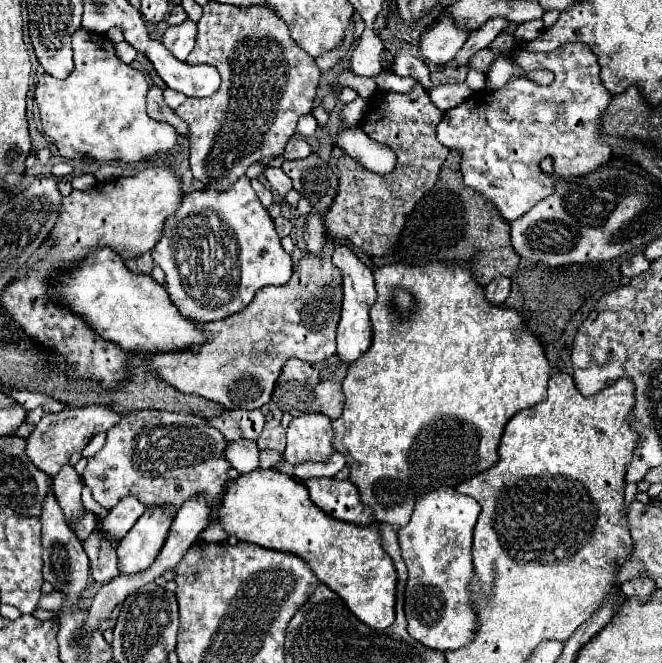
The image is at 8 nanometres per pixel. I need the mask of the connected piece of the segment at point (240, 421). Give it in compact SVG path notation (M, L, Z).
M231 410L223 418L211 418L211 426L221 430L229 442L237 440L257 440L263 430L265 418L261 410Z

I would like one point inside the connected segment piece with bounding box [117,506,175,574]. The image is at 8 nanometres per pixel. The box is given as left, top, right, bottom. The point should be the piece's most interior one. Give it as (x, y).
(141, 546)

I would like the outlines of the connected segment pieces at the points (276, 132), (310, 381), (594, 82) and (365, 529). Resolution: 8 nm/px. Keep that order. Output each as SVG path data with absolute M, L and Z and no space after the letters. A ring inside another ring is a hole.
M209 2L203 8L203 16L197 26L199 38L187 62L215 66L221 74L221 86L209 98L187 98L185 104L175 110L175 114L191 128L189 144L193 176L207 188L225 190L237 178L241 178L253 162L283 156L287 140L295 134L299 116L309 114L315 106L315 90L321 80L321 72L315 60L293 42L289 28L263 6L251 6L243 10L233 4Z
M331 356L323 362L303 362L297 358L289 358L281 370L281 376L275 382L273 390L273 402L283 410L293 416L299 416L301 412L321 412L329 416L331 420L337 420L343 412L345 396L341 392L341 382L347 374L345 362L341 362L337 356Z
M565 44L553 52L515 50L509 54L509 58L527 72L539 68L553 70L553 84L537 86L529 78L521 76L517 80L511 80L509 86L503 90L477 92L443 114L443 120L437 126L437 140L447 148L457 148L461 152L461 172L465 184L489 198L499 208L501 216L513 222L527 214L539 200L555 192L555 178L561 178L565 182L581 178L585 174L591 174L593 170L597 170L597 166L603 166L611 158L609 144L599 138L601 124L597 122L597 118L601 118L601 110L605 110L605 106L611 102L611 94L603 88L599 80L597 60L585 44ZM545 158L553 160L553 174L541 170L539 162Z
M273 468L241 474L233 480L217 510L217 520L229 536L303 558L319 582L341 596L347 608L369 628L385 630L393 624L397 572L391 556L381 548L379 522L355 526L333 520L311 502L307 488L299 480Z

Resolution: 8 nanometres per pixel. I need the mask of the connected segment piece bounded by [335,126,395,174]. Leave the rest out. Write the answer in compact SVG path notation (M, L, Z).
M359 126L339 130L335 138L335 146L339 146L345 154L349 154L351 158L361 162L367 170L375 174L393 172L393 166L395 166L393 152L385 144L379 144L367 138L367 134Z

